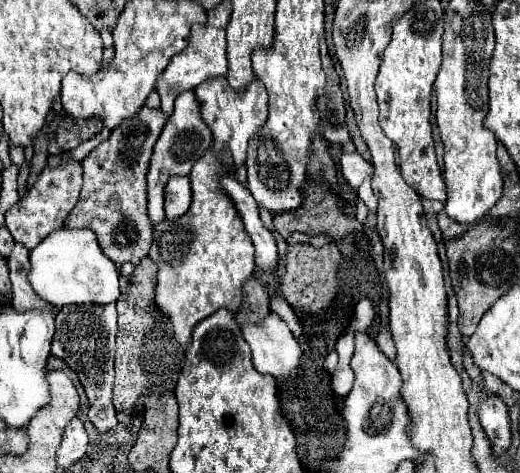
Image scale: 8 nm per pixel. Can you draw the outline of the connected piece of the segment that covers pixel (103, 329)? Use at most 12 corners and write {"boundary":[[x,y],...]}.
{"boundary":[[116,305],[56,315],[52,355],[76,371],[98,431],[112,405]]}

